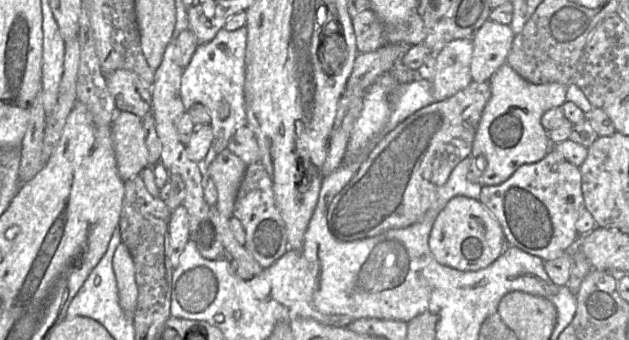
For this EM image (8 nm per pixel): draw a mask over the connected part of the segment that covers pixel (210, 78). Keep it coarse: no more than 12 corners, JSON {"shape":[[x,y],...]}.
{"shape":[[246,25],[199,44],[181,76],[185,111],[221,100],[245,114]]}

